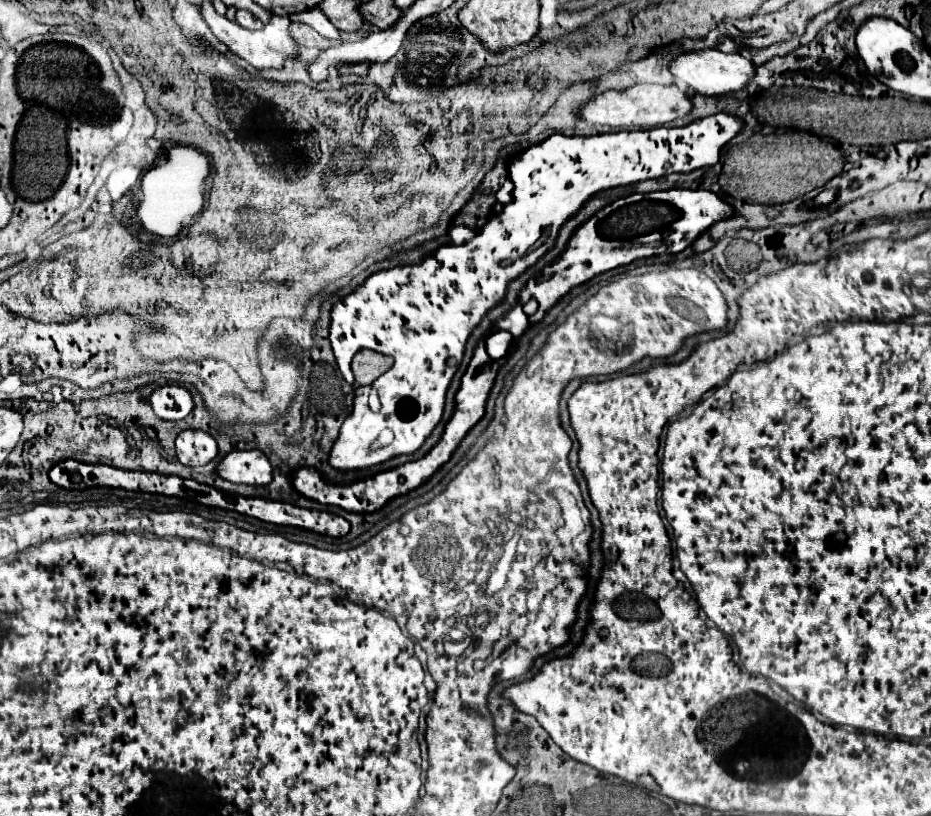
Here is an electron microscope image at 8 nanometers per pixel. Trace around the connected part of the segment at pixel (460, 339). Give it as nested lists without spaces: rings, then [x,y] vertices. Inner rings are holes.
[[[714,114],[702,120],[694,120],[682,128],[652,128],[596,136],[554,134],[544,142],[512,156],[508,160],[508,172],[514,184],[512,202],[504,204],[502,210],[494,212],[472,240],[464,242],[462,246],[438,246],[430,256],[426,256],[418,264],[404,264],[390,270],[378,270],[370,278],[366,278],[366,282],[360,284],[354,292],[350,292],[332,306],[328,338],[336,356],[336,364],[346,382],[354,386],[350,360],[362,348],[380,350],[382,354],[392,356],[394,366],[371,385],[354,386],[354,408],[340,428],[340,436],[330,452],[330,464],[338,470],[358,470],[386,462],[400,454],[416,452],[442,418],[444,396],[458,364],[462,362],[464,344],[472,328],[492,306],[496,306],[504,298],[508,282],[520,276],[528,266],[532,266],[554,246],[558,230],[566,220],[574,216],[592,194],[600,190],[659,178],[672,172],[690,172],[702,166],[714,166],[720,158],[722,146],[730,142],[730,138],[740,132],[740,128],[742,120],[728,114]],[[372,389],[378,390],[378,410],[373,410],[369,404]],[[386,428],[394,432],[392,444],[382,446],[378,450],[370,450],[370,444]]]

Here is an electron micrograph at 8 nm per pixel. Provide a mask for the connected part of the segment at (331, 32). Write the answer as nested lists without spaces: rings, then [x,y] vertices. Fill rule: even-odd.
[[[314,8],[314,10],[306,10],[302,14],[290,14],[290,20],[292,22],[298,22],[298,24],[308,24],[312,26],[316,32],[320,32],[324,38],[330,38],[330,40],[340,40],[338,36],[338,30],[334,28],[334,24],[322,14],[322,10]]]

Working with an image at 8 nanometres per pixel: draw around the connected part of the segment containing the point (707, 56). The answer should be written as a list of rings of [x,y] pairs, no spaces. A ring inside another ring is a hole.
[[[710,48],[710,50],[696,50],[696,52],[686,52],[680,54],[678,58],[674,58],[670,62],[670,72],[672,76],[682,82],[684,86],[692,88],[698,94],[704,96],[712,96],[712,94],[728,94],[728,92],[736,92],[742,90],[746,80],[754,74],[754,66],[750,60],[742,58],[740,54],[724,54],[718,48]]]

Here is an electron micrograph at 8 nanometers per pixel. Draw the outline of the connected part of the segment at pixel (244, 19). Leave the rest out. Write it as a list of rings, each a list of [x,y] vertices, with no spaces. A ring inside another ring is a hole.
[[[238,10],[236,12],[236,22],[242,26],[242,28],[248,28],[248,30],[260,30],[264,24],[262,20],[258,20],[252,12],[248,10]]]

